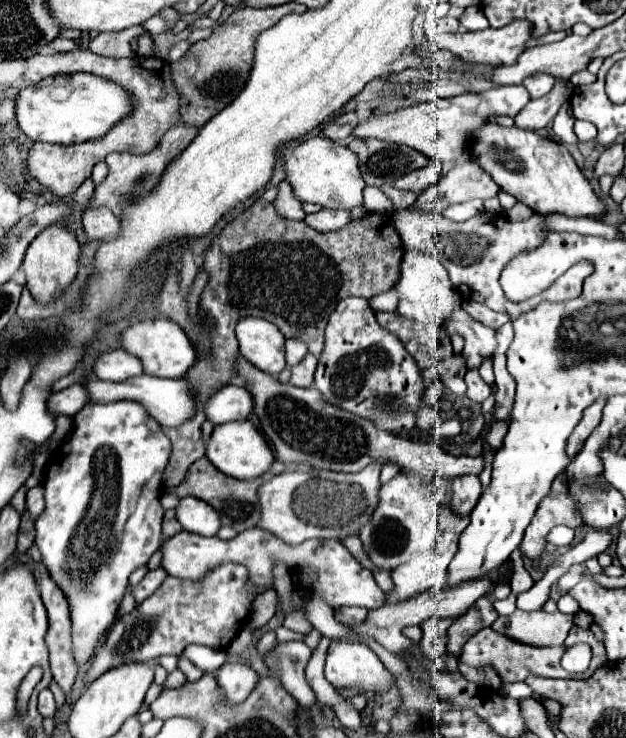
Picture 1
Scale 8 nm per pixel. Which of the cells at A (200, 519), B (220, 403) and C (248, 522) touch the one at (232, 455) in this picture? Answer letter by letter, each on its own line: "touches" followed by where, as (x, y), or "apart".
A: apart
B: touches (231, 421)
C: touches (228, 474)

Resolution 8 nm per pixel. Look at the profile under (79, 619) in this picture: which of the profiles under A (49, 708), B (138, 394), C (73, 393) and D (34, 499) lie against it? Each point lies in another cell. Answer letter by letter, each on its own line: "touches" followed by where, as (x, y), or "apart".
A: apart
B: touches (135, 402)
C: touches (80, 410)
D: touches (44, 501)

